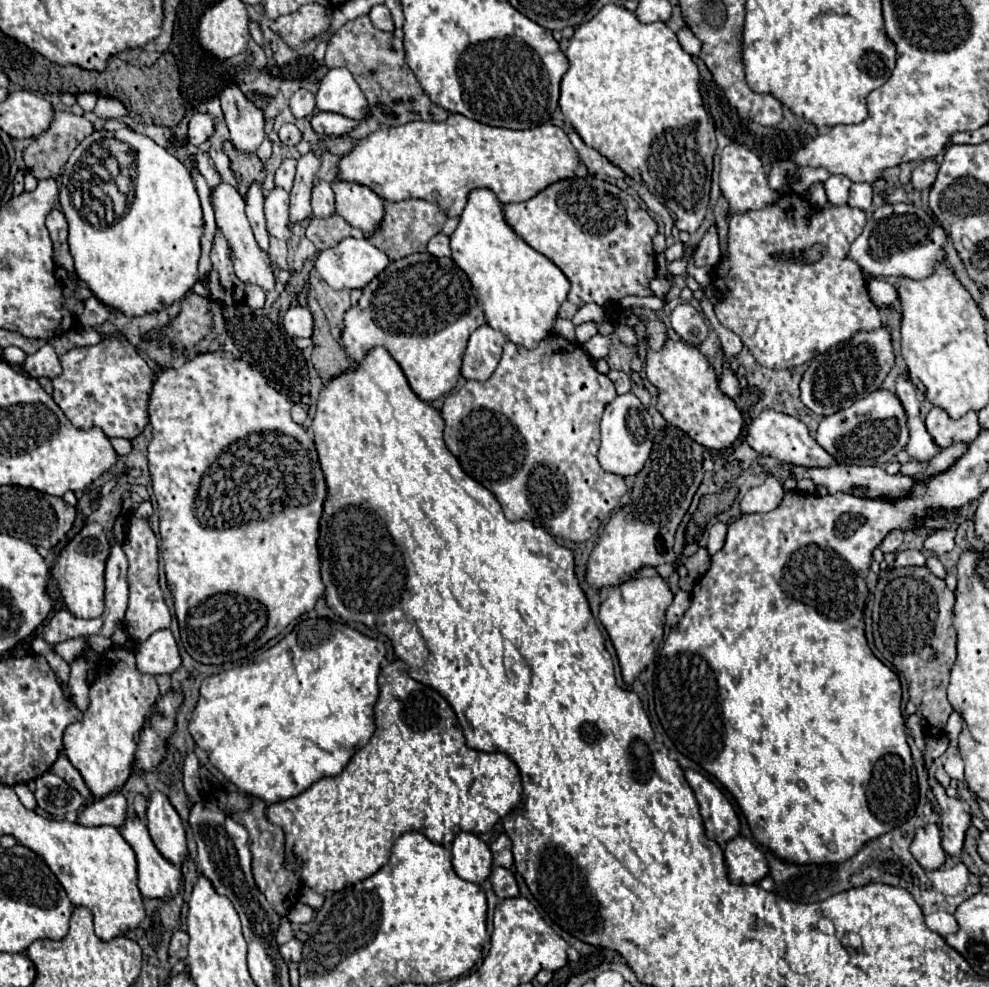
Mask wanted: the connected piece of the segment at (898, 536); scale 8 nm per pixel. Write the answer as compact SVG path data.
M895 529L891 531L881 542L879 548L884 554L894 553L903 542L903 531Z

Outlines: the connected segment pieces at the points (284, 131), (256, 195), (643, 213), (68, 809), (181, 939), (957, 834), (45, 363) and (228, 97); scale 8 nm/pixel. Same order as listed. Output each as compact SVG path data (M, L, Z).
M282 124L280 128L280 140L286 146L296 146L302 140L302 132L296 128L296 124Z
M252 182L248 192L246 192L246 216L250 220L250 226L254 230L256 242L260 244L260 248L268 250L268 232L266 232L266 220L264 220L264 194L262 194L262 184L260 182Z
M566 178L560 182L554 182L552 186L546 186L540 194L536 194L530 200L502 206L502 212L508 226L526 244L530 244L546 258L550 258L570 280L572 290L558 312L560 318L570 320L576 314L576 310L588 302L596 302L600 306L608 304L606 310L612 312L612 310L618 310L620 298L628 294L650 296L646 284L656 276L652 236L656 234L658 226L650 218L648 210L642 208L630 194L622 192L618 186L598 178Z
M52 772L36 778L34 796L38 806L56 820L70 820L84 806L84 798Z
M178 930L178 932L172 934L168 954L170 954L172 958L186 960L186 954L188 954L188 934L186 934L184 930Z
M935 782L932 792L941 809L942 848L948 856L960 856L964 834L970 828L970 806L966 802L958 802L946 794L945 788Z
M46 342L42 348L38 348L34 354L28 354L26 362L22 364L22 368L32 376L32 378L40 378L40 376L46 376L46 378L56 378L62 374L62 368L60 368L60 360L58 360L58 354L54 350L54 346L50 342Z
M228 86L220 94L230 140L238 150L254 154L264 140L264 112L256 108L238 86Z

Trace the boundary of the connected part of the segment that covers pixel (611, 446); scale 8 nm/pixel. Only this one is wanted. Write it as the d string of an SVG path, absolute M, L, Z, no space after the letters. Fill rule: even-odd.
M620 394L616 396L602 414L602 424L600 424L600 452L598 452L598 462L606 472L620 474L620 476L630 476L642 470L644 462L650 456L652 448L652 436L650 436L650 414L642 406L642 402L632 394Z

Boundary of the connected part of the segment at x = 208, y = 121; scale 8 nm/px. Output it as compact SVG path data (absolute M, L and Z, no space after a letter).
M194 112L188 122L188 140L194 146L200 146L214 132L214 120L204 112Z

